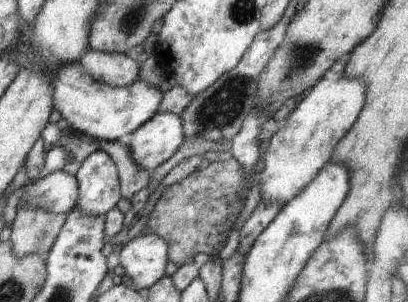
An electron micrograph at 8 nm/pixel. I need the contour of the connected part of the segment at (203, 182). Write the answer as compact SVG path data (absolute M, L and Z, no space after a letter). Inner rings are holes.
M230 158L210 163L206 169L197 169L180 182L163 186L143 233L159 234L167 242L168 259L177 266L193 262L197 253L217 254L244 207L247 195L244 193L244 173L242 165Z

